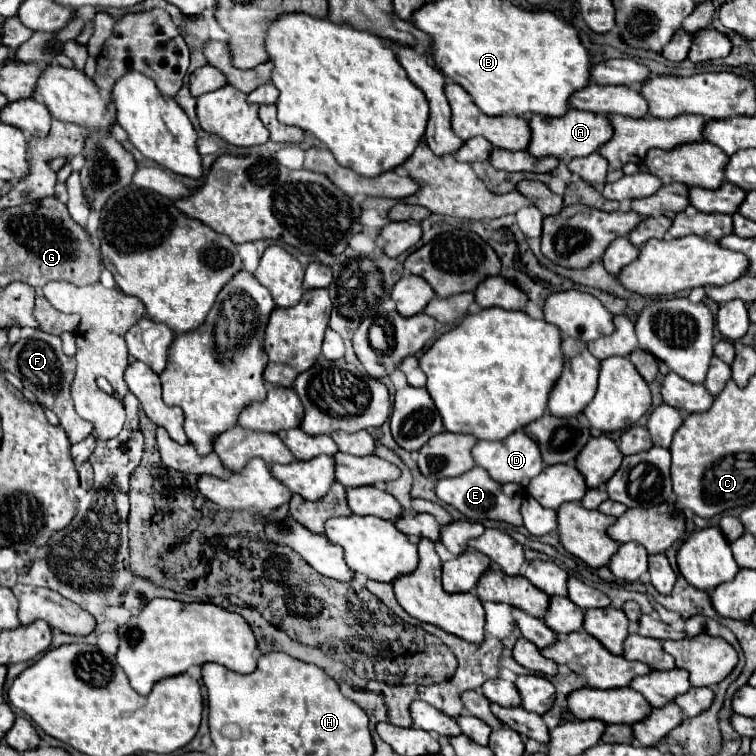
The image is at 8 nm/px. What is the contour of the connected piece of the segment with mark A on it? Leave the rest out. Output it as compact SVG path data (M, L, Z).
M570 110L566 116L562 116L562 120L546 120L546 116L532 116L530 124L532 124L532 140L528 152L536 158L588 156L598 152L598 148L604 146L614 134L614 126L606 114L594 114L584 110Z

